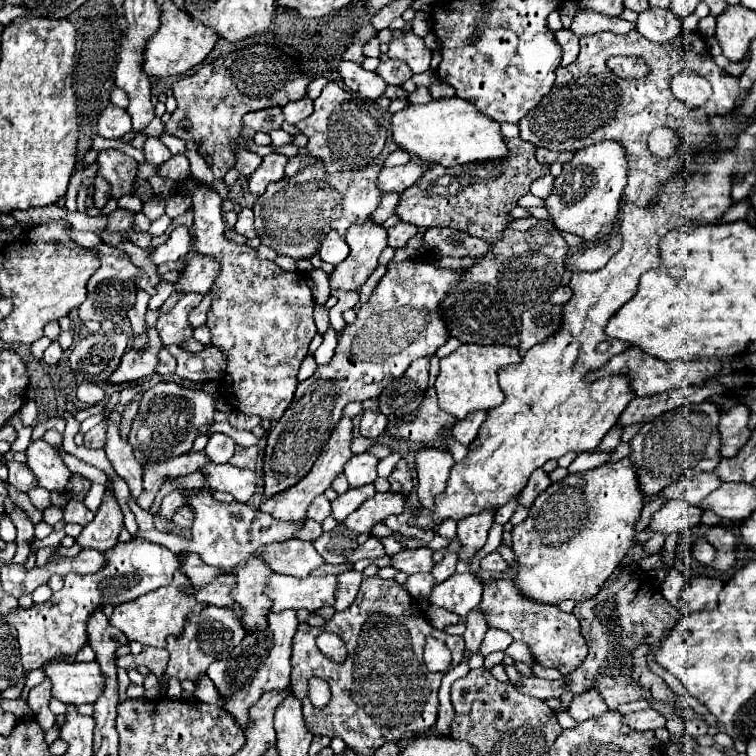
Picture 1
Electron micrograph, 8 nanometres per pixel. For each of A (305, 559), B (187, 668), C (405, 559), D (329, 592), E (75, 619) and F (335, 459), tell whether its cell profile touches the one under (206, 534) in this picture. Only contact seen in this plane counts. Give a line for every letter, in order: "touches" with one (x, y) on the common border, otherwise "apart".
A: touches (266, 545)
B: touches (242, 625)
C: apart
D: touches (267, 594)
E: touches (158, 544)
F: touches (280, 519)

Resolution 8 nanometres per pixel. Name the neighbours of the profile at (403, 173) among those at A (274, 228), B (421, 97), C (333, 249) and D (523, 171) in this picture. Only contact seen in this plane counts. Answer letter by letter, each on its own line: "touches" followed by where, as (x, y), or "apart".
A: touches (377, 180)
B: apart
C: apart
D: touches (419, 177)

